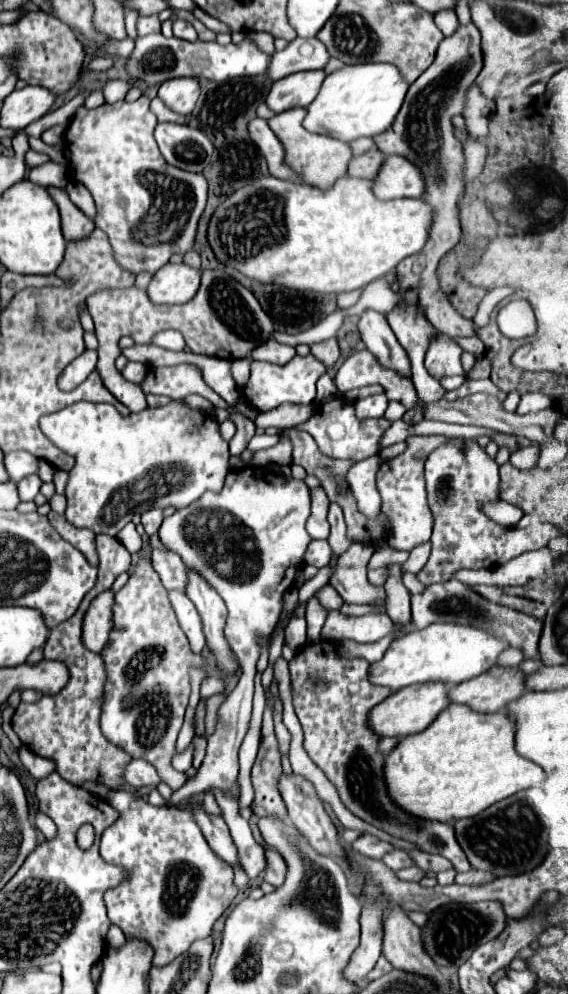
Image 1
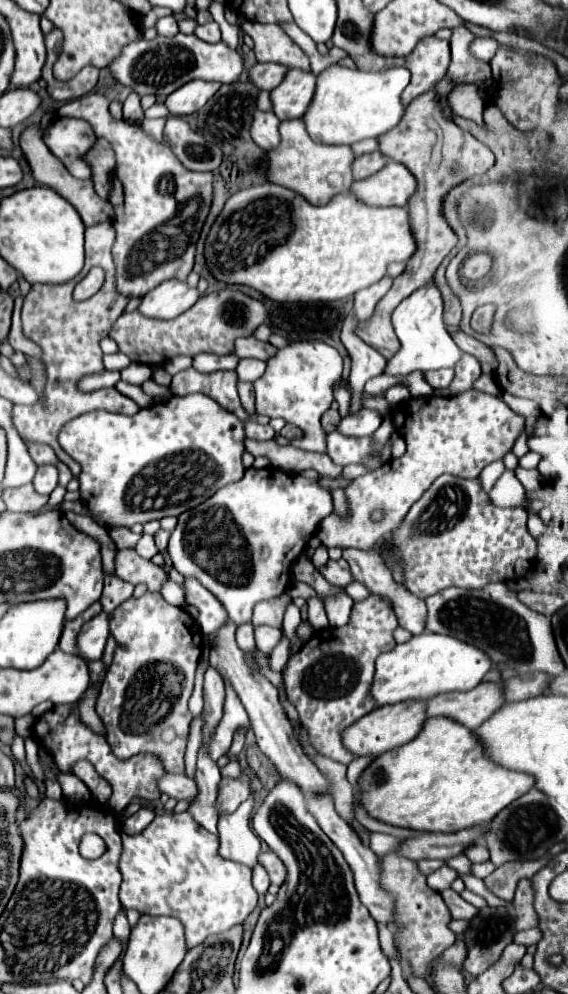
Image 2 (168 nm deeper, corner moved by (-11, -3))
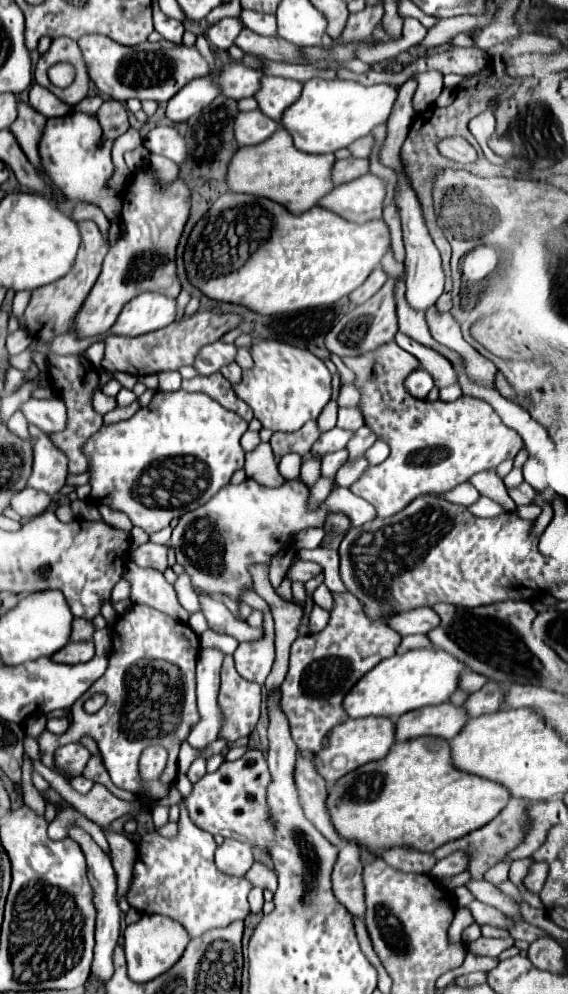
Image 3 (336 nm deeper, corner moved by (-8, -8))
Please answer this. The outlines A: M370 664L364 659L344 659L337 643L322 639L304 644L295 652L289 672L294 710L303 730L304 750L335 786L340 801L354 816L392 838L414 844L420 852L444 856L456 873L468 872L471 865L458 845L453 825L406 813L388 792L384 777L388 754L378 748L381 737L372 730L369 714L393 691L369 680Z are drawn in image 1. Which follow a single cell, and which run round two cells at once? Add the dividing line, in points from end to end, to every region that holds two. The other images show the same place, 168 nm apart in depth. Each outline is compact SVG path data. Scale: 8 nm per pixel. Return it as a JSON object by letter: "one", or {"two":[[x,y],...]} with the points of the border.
{"A":"one"}

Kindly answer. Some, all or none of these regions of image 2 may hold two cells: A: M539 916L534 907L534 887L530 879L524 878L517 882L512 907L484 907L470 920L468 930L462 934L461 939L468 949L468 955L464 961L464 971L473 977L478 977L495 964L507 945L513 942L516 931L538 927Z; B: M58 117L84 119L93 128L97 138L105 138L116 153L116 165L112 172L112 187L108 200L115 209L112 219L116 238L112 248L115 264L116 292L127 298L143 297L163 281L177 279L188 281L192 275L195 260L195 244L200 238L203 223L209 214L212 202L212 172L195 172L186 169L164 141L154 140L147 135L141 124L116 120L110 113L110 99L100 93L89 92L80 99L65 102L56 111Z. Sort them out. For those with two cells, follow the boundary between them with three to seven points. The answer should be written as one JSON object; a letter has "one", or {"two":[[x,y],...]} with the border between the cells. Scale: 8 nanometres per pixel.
{"A":"one","B":"one"}

